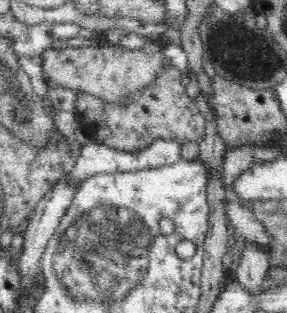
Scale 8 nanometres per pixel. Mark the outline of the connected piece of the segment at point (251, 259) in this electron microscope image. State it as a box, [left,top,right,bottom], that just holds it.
[234,241,270,296]

